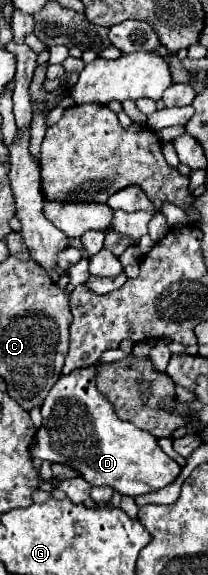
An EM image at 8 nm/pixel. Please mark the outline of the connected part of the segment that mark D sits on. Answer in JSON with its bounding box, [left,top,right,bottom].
[32,366,182,496]

